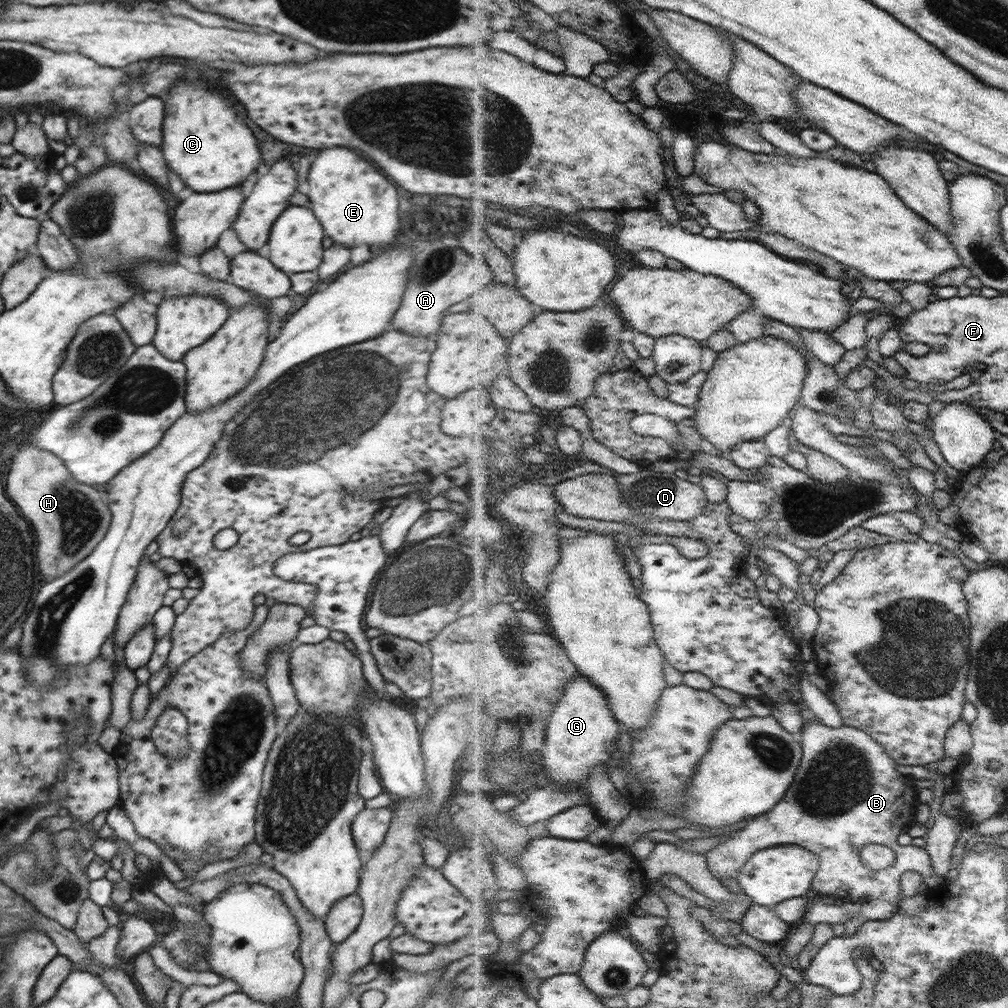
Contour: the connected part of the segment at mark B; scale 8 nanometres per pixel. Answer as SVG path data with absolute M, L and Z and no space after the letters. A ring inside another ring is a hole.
M822 721L806 725L803 736L805 756L803 767L799 770L792 792L784 798L784 804L778 804L766 815L752 819L742 832L734 834L734 838L722 842L707 853L709 865L716 878L728 882L728 878L738 879L741 870L750 862L758 851L778 844L799 844L809 848L821 858L821 870L813 882L813 890L822 895L834 895L845 901L867 902L871 899L884 899L897 906L905 901L902 892L903 876L908 871L919 871L923 874L923 882L933 891L940 891L945 883L942 875L936 874L932 866L931 856L927 850L914 845L902 846L900 836L916 825L916 800L914 779L902 774L898 762L886 752L869 732L850 725L838 728L827 726ZM869 844L891 846L898 853L898 862L886 870L870 868L862 858L862 851Z

